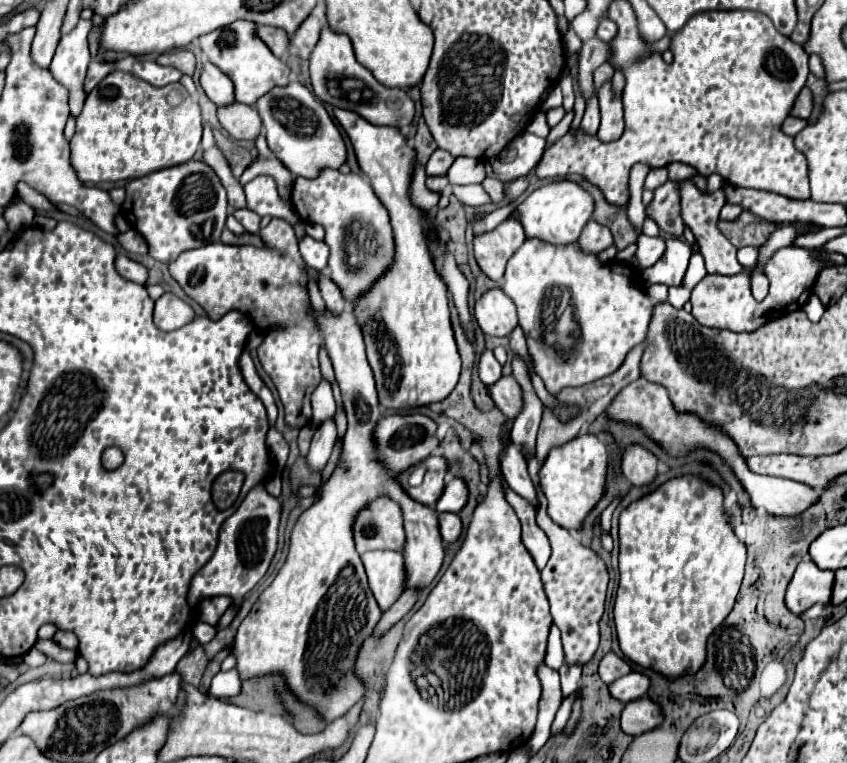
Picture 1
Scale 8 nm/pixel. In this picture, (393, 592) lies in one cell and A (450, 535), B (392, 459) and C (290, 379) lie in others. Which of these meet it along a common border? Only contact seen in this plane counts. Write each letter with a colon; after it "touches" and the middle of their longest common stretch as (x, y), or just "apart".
A: apart
B: apart
C: touches (368, 583)

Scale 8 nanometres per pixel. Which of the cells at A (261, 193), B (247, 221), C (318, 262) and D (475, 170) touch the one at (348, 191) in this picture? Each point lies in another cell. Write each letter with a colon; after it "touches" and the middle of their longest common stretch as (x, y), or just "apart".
A: touches (295, 212)
B: apart
C: touches (329, 253)
D: apart

